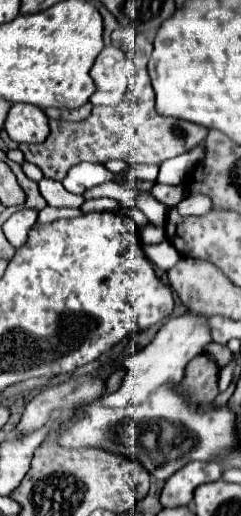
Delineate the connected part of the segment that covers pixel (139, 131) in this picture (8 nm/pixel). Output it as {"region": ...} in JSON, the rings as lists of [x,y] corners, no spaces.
{"region":[[[138,34],[135,50],[137,53],[133,61],[137,69],[137,85],[129,95],[125,95],[121,103],[111,105],[111,107],[107,105],[93,107],[91,115],[79,123],[53,119],[47,141],[39,145],[29,145],[29,143],[19,145],[25,159],[29,163],[35,163],[43,171],[45,177],[63,181],[67,171],[81,161],[107,163],[109,159],[123,159],[129,165],[141,165],[141,163],[161,165],[163,161],[171,157],[191,151],[207,137],[207,129],[197,123],[157,115],[155,93],[153,93],[153,87],[147,75],[147,57],[149,57],[149,51],[153,50],[153,44]]]}

